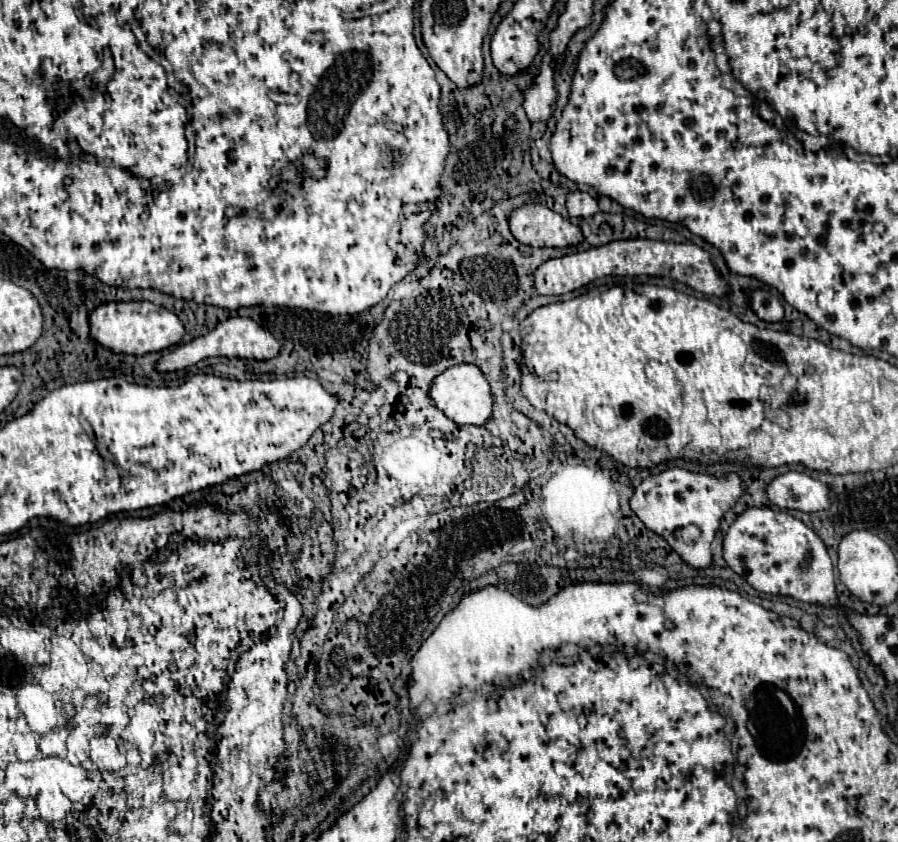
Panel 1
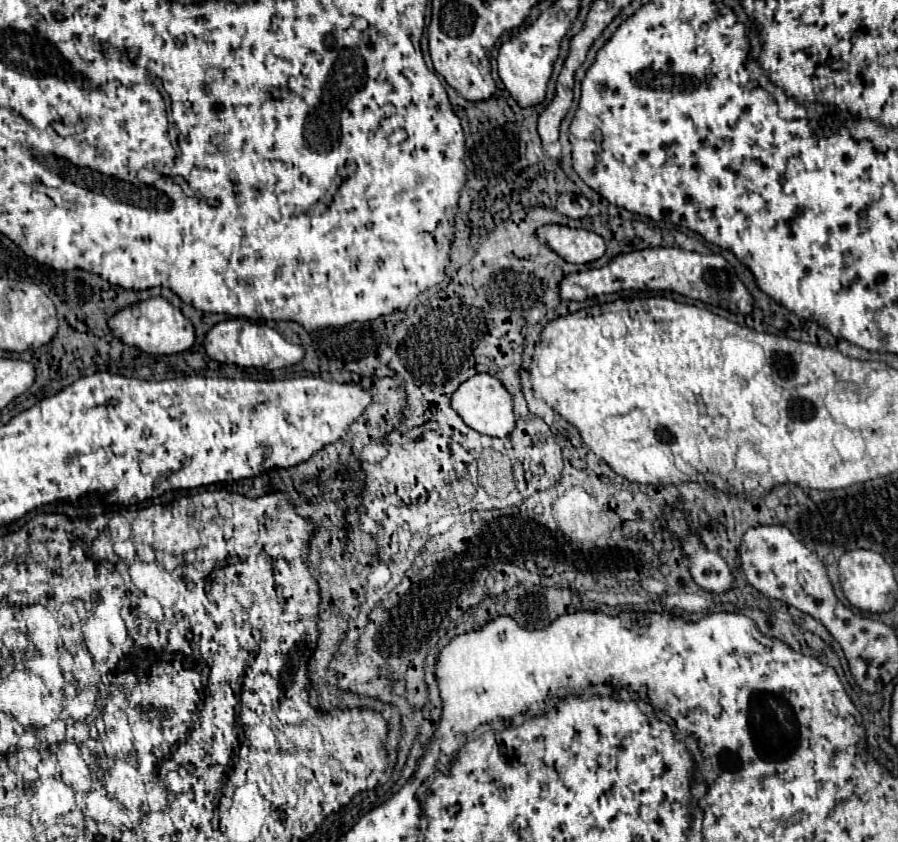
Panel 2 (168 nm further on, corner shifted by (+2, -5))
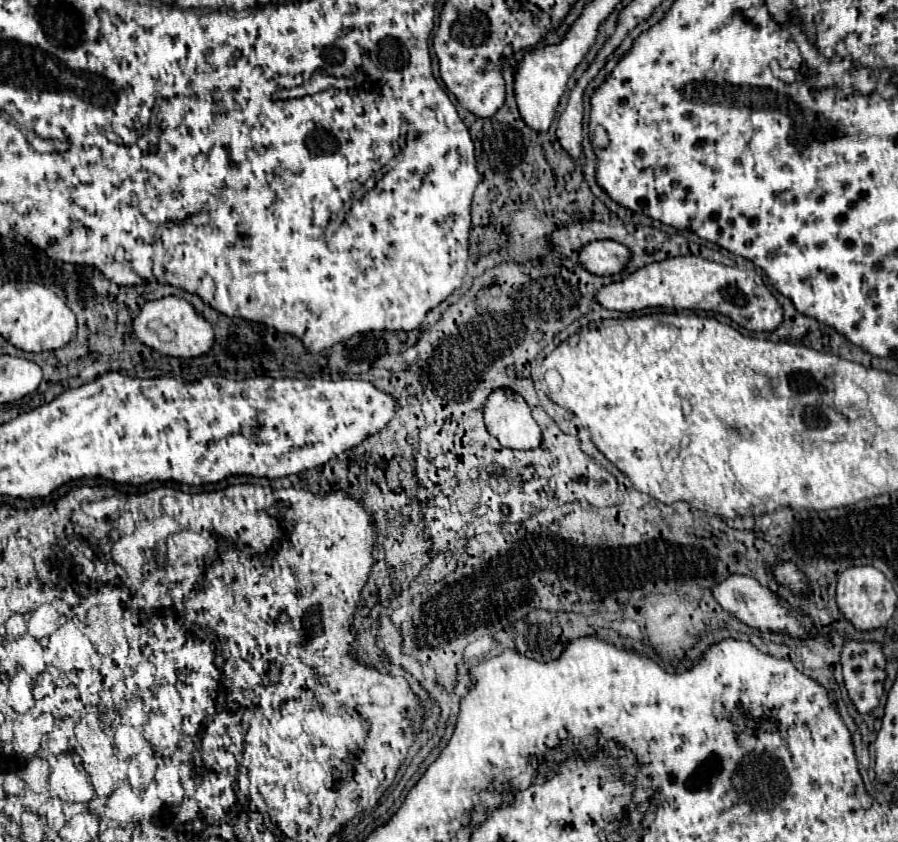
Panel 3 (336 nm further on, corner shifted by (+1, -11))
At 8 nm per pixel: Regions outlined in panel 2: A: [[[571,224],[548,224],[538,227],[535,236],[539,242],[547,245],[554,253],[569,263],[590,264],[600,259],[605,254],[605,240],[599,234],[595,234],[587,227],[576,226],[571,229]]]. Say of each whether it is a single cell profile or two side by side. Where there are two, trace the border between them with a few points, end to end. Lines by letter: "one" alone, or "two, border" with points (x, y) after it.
A: one

